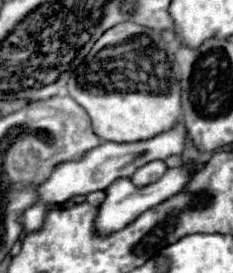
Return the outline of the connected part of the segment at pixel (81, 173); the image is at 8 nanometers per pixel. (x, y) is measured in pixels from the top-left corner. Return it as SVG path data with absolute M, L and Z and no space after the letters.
M176 124L172 130L166 130L154 138L148 140L140 140L140 142L130 142L130 144L116 144L116 142L102 142L100 146L96 146L94 150L90 150L90 154L86 154L86 158L78 160L78 162L66 162L62 166L54 168L54 174L50 176L48 182L44 182L38 188L38 204L28 208L22 216L22 224L26 228L26 232L30 230L38 230L38 226L42 226L42 218L46 214L46 204L62 204L66 200L70 200L74 194L90 194L96 190L106 190L106 186L110 186L114 180L118 178L130 178L134 174L134 170L138 170L140 166L144 166L146 162L152 160L166 160L172 154L182 154L184 146L186 146L186 126L184 124Z

